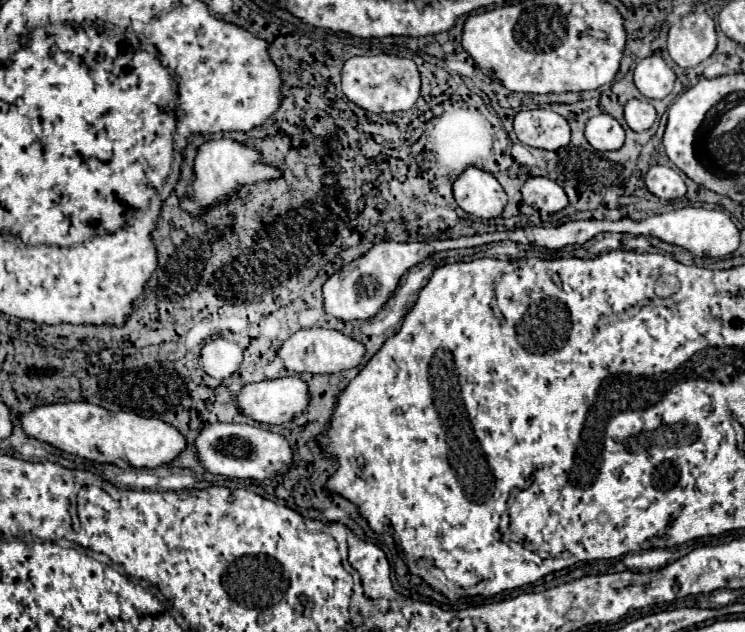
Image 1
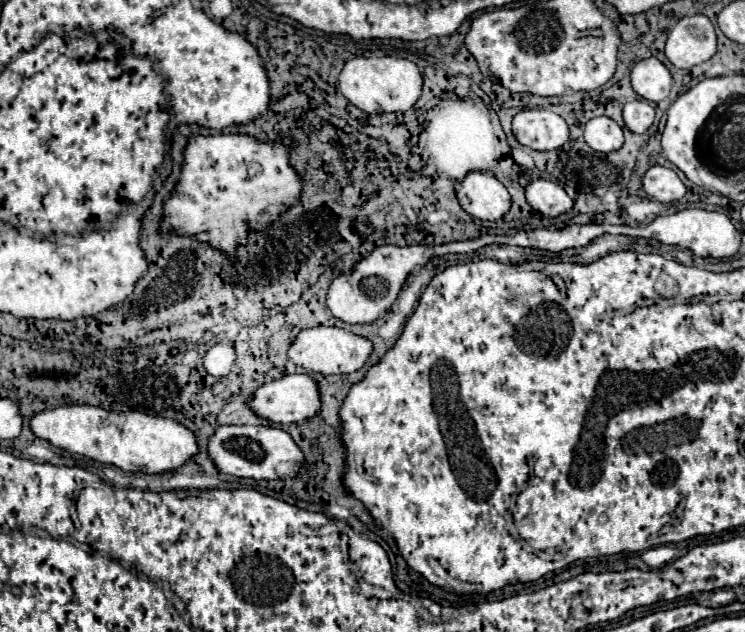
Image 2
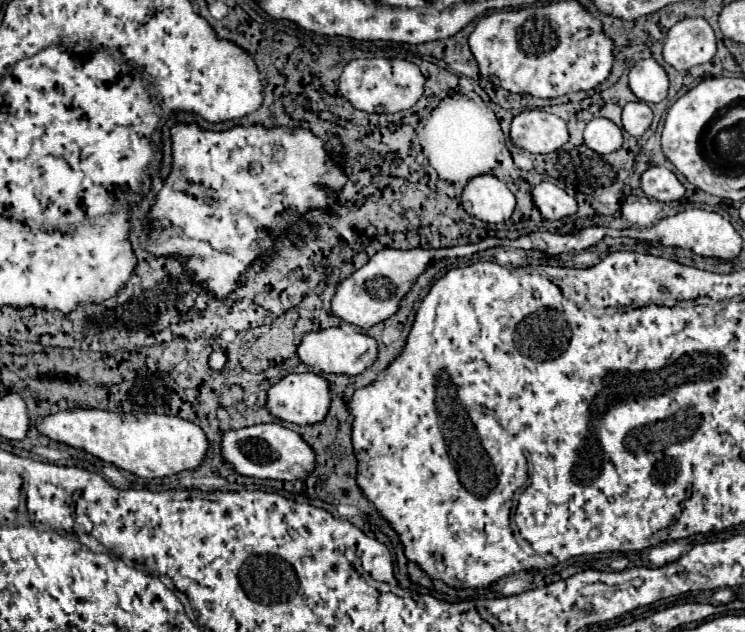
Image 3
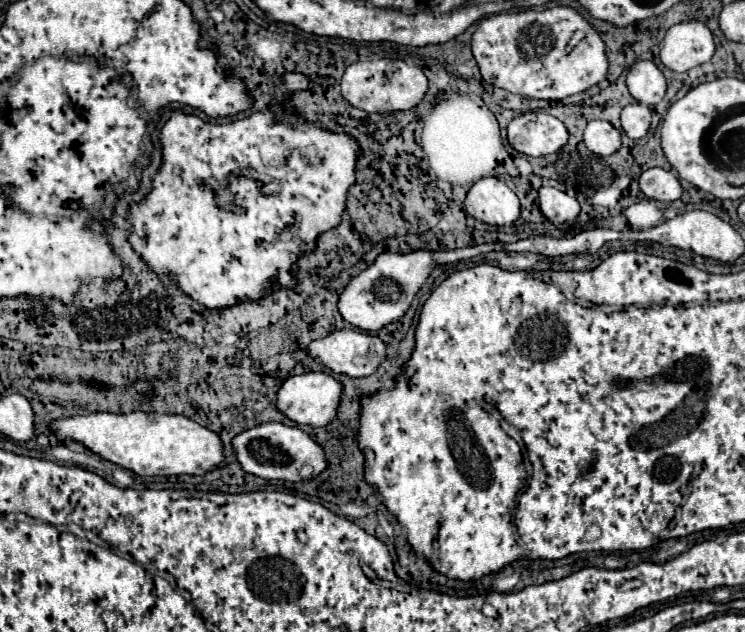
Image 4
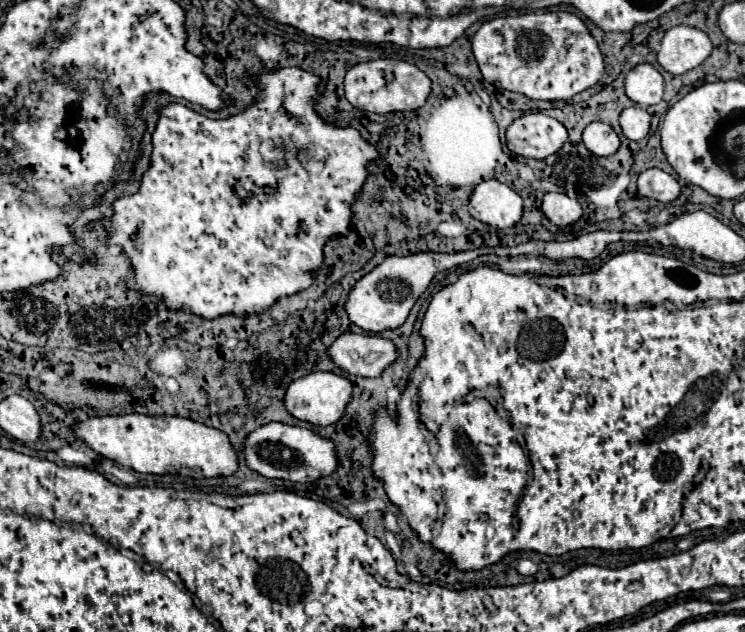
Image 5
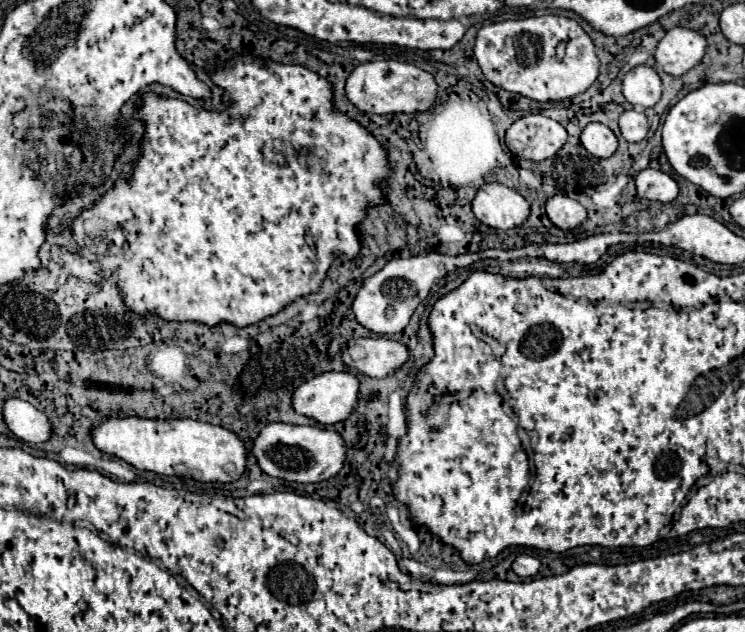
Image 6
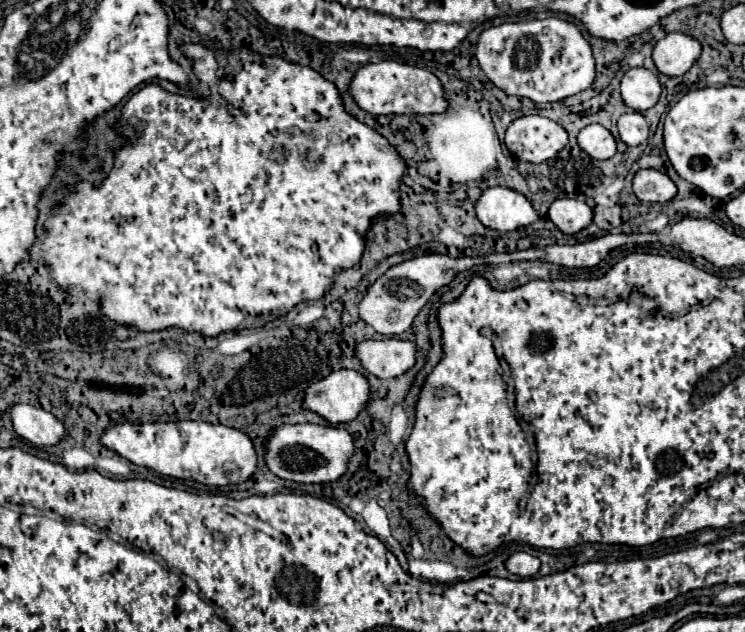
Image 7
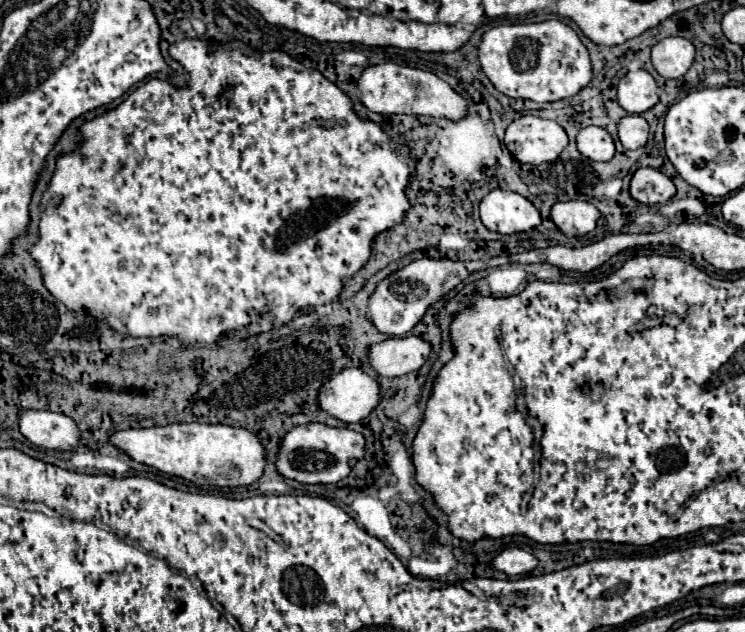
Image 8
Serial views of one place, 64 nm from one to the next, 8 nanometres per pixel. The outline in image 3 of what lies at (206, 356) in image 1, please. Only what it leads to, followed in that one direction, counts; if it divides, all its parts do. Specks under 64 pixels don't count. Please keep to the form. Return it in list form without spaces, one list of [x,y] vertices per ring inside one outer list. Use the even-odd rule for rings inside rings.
[[[214,350],[208,358],[208,366],[214,370],[214,372],[220,372],[224,370],[228,364],[228,354],[224,350]]]

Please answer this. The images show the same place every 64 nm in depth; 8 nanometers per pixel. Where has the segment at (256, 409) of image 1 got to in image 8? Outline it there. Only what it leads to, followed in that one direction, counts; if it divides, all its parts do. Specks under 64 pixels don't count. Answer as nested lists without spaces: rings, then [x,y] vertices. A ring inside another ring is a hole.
[[[344,368],[326,380],[316,396],[316,404],[336,420],[346,424],[366,418],[380,400],[380,388],[360,368]]]

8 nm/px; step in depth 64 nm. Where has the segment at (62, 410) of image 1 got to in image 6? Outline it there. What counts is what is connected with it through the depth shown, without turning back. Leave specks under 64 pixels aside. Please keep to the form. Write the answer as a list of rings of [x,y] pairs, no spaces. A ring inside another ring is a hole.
[[[110,418],[94,426],[90,438],[100,452],[116,456],[138,470],[166,476],[194,478],[200,482],[232,482],[240,478],[246,466],[244,442],[234,432],[190,418]]]

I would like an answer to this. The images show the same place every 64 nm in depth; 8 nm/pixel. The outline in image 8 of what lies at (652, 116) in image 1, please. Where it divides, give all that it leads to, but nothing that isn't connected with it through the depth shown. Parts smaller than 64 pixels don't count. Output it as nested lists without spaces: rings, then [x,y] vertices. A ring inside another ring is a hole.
[[[628,114],[618,122],[618,138],[624,148],[642,148],[648,140],[648,122],[640,114]]]

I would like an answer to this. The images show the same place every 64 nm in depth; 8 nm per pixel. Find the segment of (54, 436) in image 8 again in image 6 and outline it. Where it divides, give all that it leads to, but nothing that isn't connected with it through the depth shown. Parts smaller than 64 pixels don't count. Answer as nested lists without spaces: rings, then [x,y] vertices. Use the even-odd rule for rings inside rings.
[[[8,398],[2,406],[2,416],[8,430],[24,442],[38,444],[38,442],[48,440],[50,436],[50,422],[46,414],[36,410],[26,400]]]

